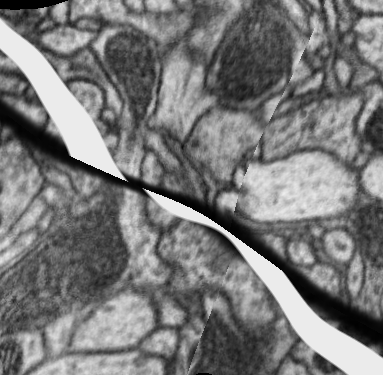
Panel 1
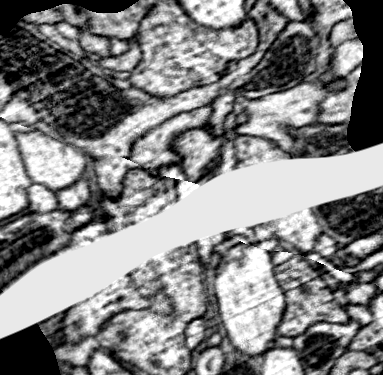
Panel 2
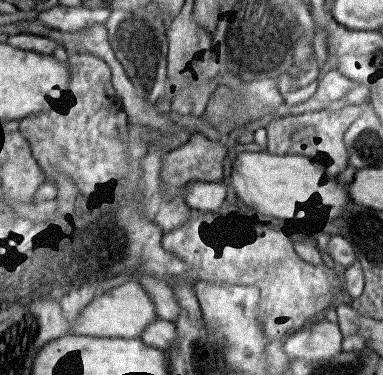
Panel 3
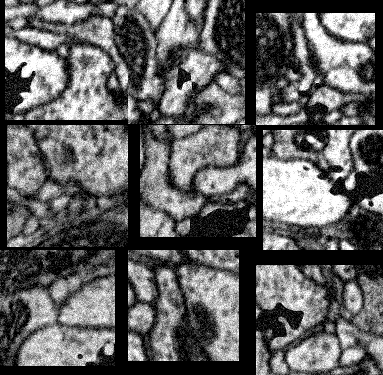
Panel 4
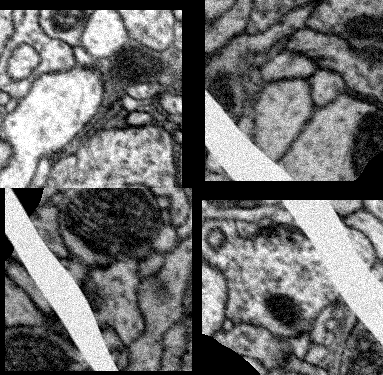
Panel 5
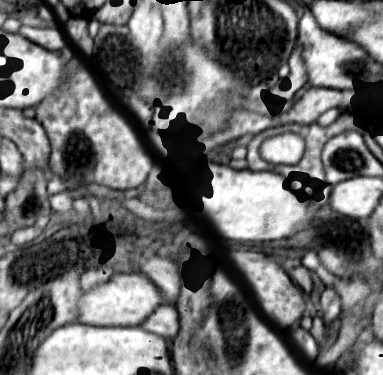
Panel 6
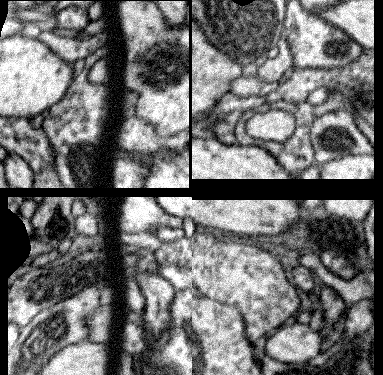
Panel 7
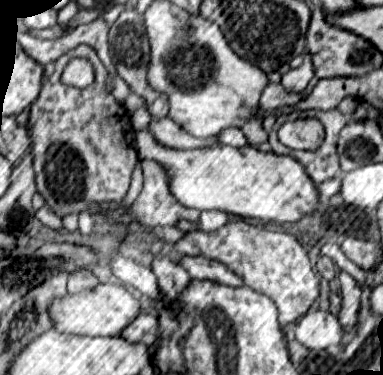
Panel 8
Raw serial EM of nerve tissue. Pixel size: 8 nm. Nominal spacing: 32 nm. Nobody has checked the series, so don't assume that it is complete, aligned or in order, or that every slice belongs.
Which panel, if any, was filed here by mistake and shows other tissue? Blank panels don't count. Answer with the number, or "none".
none

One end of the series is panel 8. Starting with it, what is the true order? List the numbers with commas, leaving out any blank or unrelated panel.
8, 7, 6, 5, 4, 3, 2, 1

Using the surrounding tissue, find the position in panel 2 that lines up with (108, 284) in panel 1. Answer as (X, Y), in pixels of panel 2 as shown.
(67, 133)

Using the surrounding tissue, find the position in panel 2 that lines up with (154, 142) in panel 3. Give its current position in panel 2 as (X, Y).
(200, 112)

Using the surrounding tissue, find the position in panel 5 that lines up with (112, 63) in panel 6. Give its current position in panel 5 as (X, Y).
(29, 360)

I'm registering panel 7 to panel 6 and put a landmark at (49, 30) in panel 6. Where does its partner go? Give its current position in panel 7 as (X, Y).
(67, 38)

